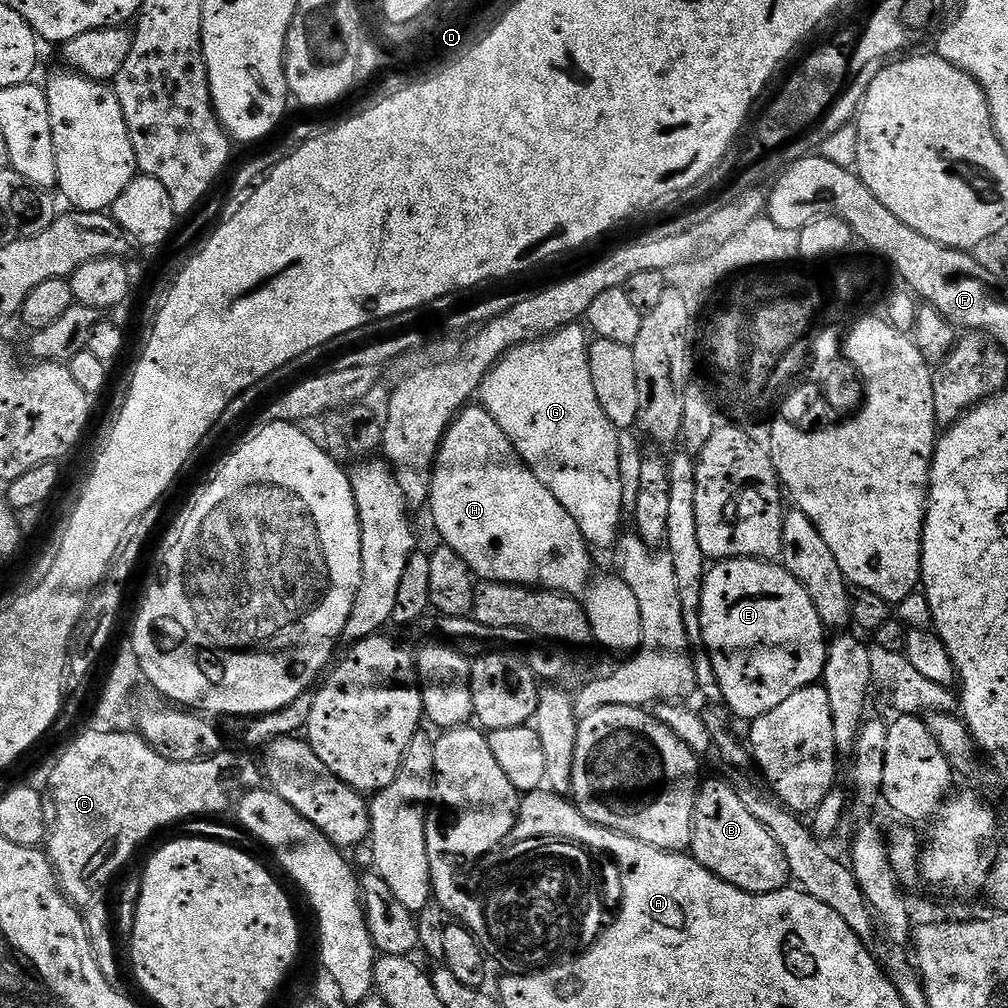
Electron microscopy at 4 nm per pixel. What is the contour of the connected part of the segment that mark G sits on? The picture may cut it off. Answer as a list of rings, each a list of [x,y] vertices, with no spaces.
[[[562,328],[553,336],[507,353],[482,385],[482,407],[498,422],[538,482],[578,522],[578,530],[589,545],[593,549],[608,548],[620,532],[624,507],[620,436],[606,418],[598,394],[594,394],[588,357],[590,336],[581,328]]]

